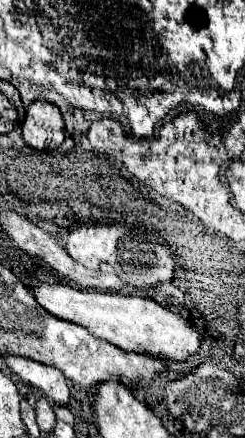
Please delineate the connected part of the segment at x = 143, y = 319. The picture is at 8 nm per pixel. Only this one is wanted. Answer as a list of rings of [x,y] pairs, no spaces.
[[[41,284],[31,286],[36,301],[59,319],[77,323],[85,327],[91,335],[115,343],[123,351],[147,353],[151,357],[169,357],[175,361],[185,361],[195,355],[201,347],[203,335],[195,327],[195,323],[175,315],[171,309],[159,305],[149,297],[135,295],[119,295],[119,293],[97,293],[97,291],[81,291],[73,287],[59,284]]]

